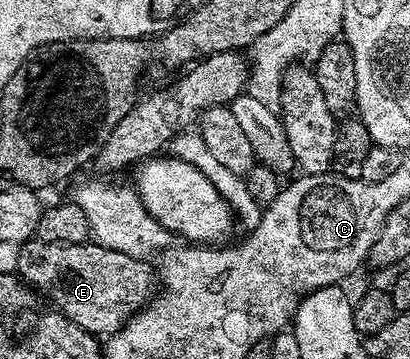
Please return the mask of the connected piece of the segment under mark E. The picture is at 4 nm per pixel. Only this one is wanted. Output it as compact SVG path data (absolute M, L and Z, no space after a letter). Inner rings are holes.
M30 238L20 245L21 253L16 275L34 293L46 292L53 299L52 307L75 322L83 330L101 338L120 330L131 317L137 315L155 296L155 272L144 259L128 256L96 242L83 244L48 244L46 240Z

